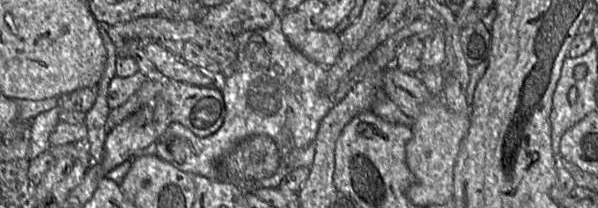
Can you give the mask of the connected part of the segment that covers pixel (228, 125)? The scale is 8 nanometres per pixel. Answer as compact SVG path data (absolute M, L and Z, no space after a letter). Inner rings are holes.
M276 16L272 24L266 29L245 31L261 35L263 37L262 42L245 41L236 44L239 48L240 45L249 43L246 47L245 60L242 63L238 60L237 70L231 76L225 77L222 85L220 85L220 91L223 94L226 106L226 116L222 126L215 133L207 137L199 137L183 125L172 121L163 135L138 155L156 155L180 171L202 175L212 180L220 180L217 161L233 150L242 140L254 135L266 135L275 142L280 161L273 175L256 179L256 189L278 187L280 182L295 169L310 167L315 156L315 139L320 122L334 106L330 97L323 92L327 68L309 60L300 51L292 47L282 32L281 19L282 17ZM171 145L180 149L175 152L177 164L172 163L169 154Z

